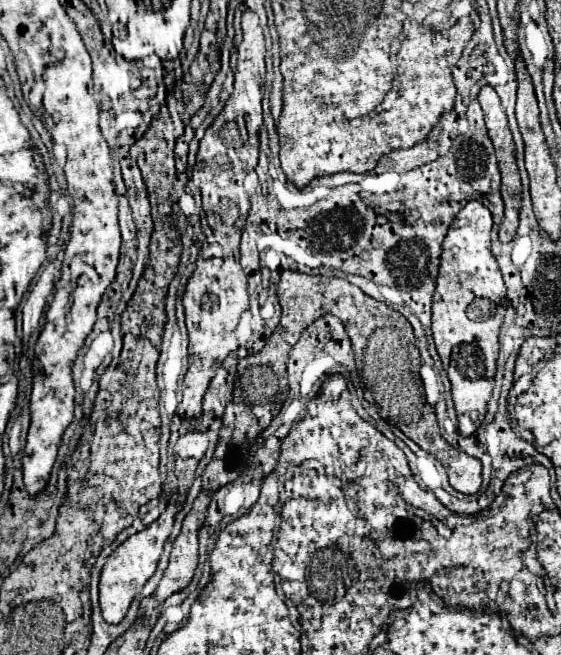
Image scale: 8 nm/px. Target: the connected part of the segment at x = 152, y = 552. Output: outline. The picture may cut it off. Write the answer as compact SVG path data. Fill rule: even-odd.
M158 517L158 521L154 521L144 531L130 535L106 559L106 565L102 567L102 575L100 575L100 609L102 609L102 617L108 623L120 623L126 617L134 595L154 575L154 571L158 567L158 559L162 555L162 547L166 543L170 531L172 531L172 525L160 525L160 517Z

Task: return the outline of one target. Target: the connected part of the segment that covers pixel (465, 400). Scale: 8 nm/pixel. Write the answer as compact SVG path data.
M470 201L456 215L442 243L440 271L432 295L432 337L452 383L462 437L472 435L484 421L486 403L494 387L498 331L508 305L500 267L490 253L490 229L492 215L478 201Z

